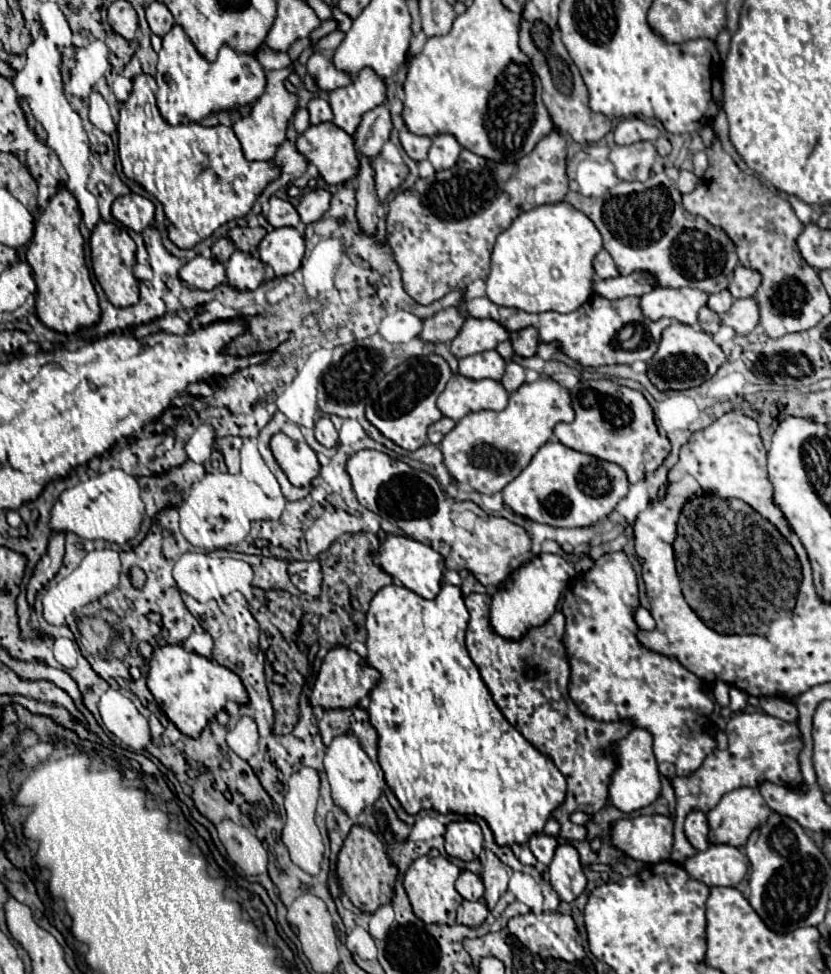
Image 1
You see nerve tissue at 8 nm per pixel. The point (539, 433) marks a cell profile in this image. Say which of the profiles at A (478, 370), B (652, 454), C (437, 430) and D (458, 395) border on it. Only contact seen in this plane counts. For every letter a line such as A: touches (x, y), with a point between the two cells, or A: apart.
A: apart
B: touches (565, 420)
C: touches (447, 434)
D: touches (487, 409)

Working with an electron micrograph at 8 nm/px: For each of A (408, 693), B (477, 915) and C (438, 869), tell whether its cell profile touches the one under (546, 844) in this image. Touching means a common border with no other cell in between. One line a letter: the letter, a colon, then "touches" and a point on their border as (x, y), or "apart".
A: touches (531, 835)
B: apart
C: apart

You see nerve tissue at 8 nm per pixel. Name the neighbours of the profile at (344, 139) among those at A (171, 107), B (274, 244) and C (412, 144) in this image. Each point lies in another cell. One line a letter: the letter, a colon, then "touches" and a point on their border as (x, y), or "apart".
A: apart
B: apart
C: apart

